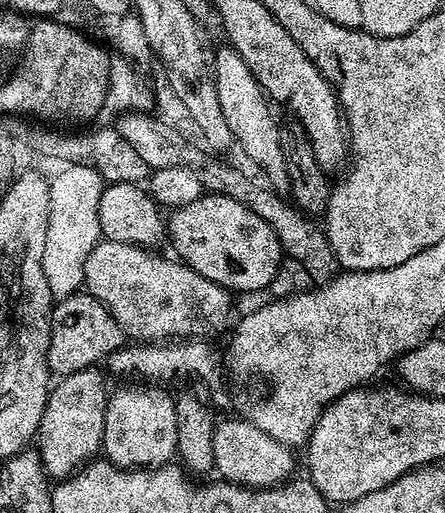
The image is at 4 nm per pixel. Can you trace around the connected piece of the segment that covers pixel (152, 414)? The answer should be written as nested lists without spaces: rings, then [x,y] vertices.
[[[121,384],[125,385],[110,392],[105,408],[105,430],[101,440],[104,460],[121,469],[155,469],[158,465],[170,464],[177,457],[177,403],[174,394],[169,394],[165,387]]]

